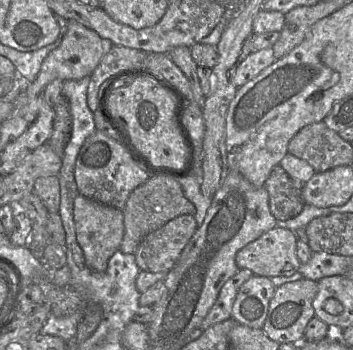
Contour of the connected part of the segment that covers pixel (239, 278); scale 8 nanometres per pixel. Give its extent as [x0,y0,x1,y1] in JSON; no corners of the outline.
[200,269,253,329]

